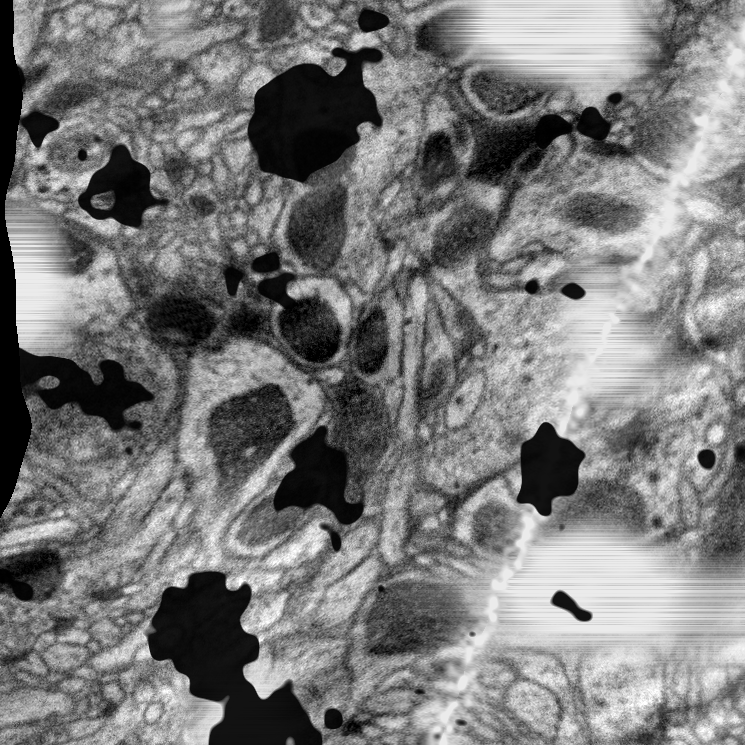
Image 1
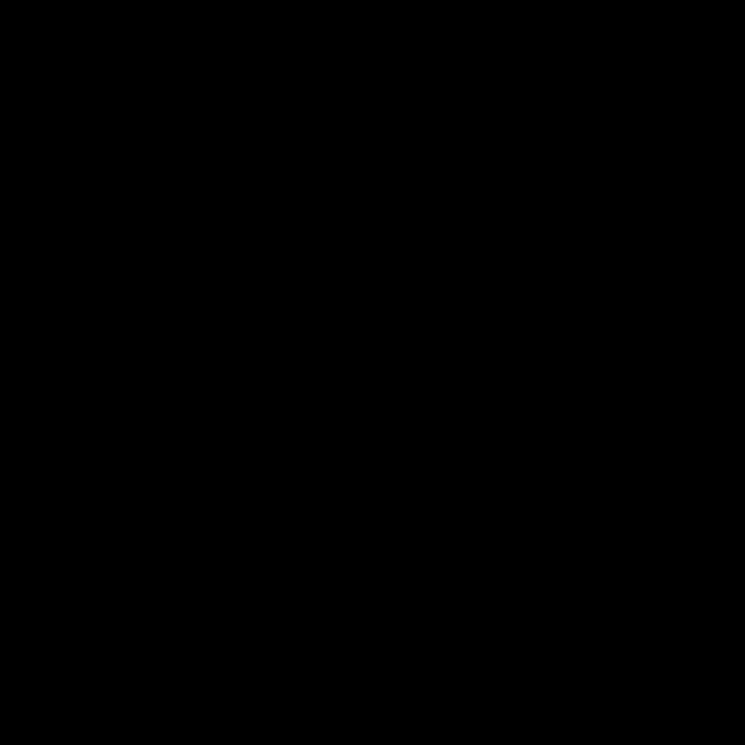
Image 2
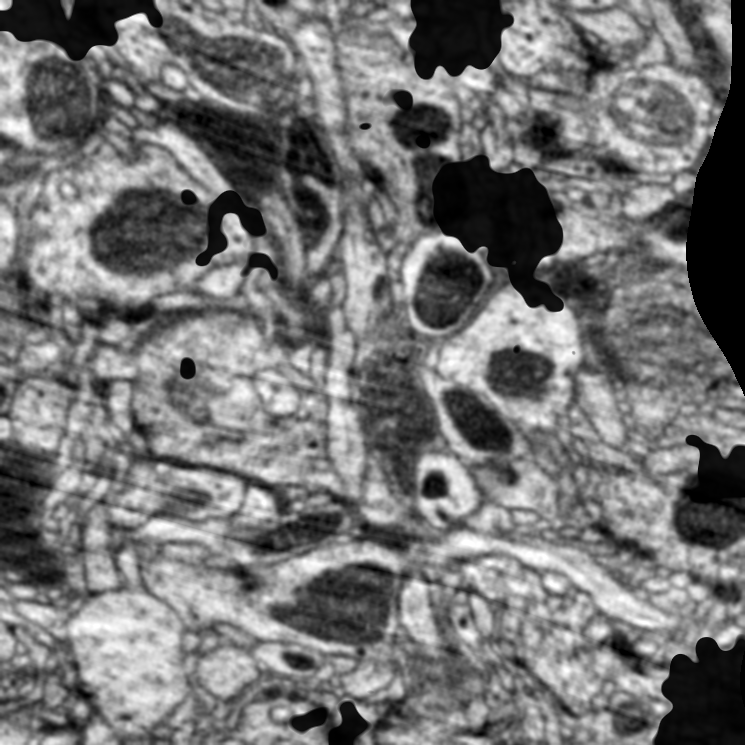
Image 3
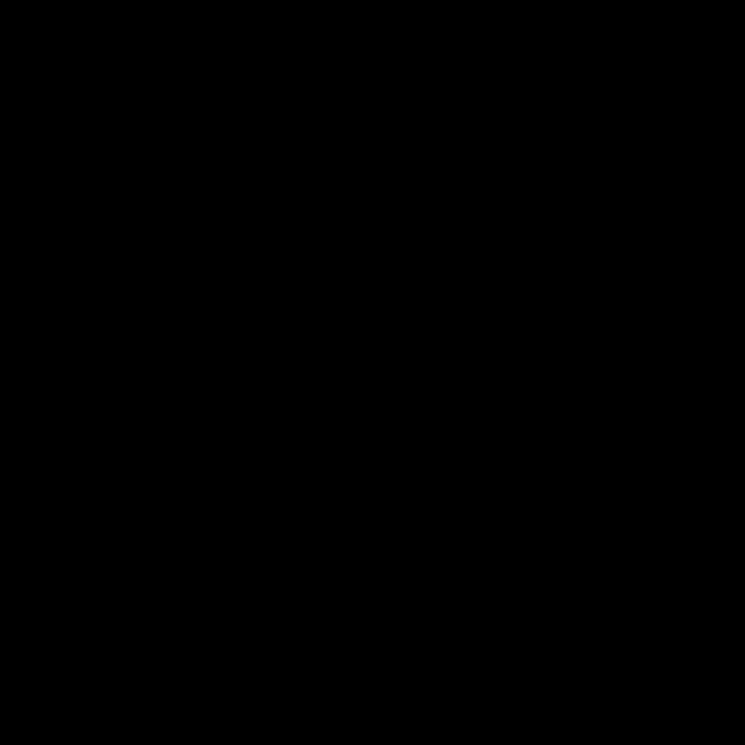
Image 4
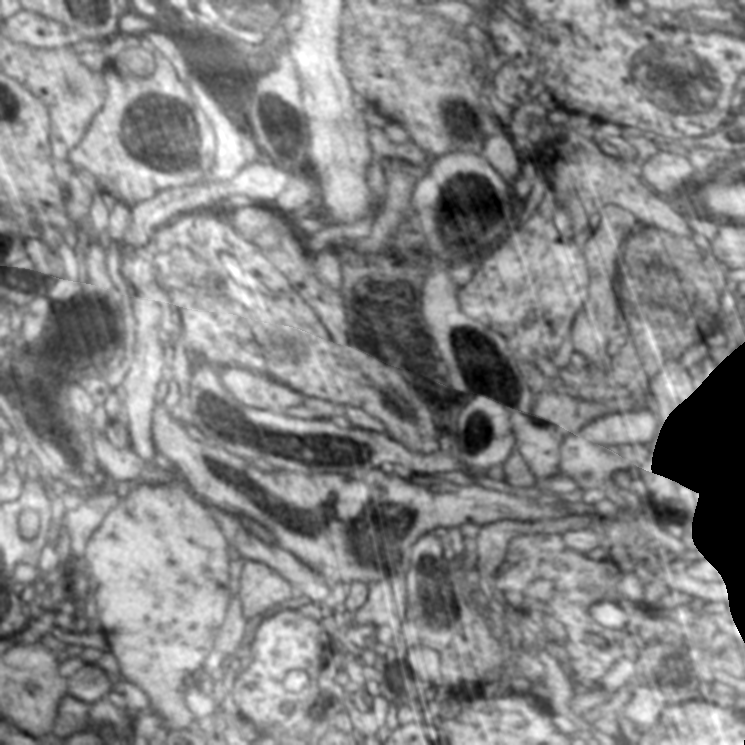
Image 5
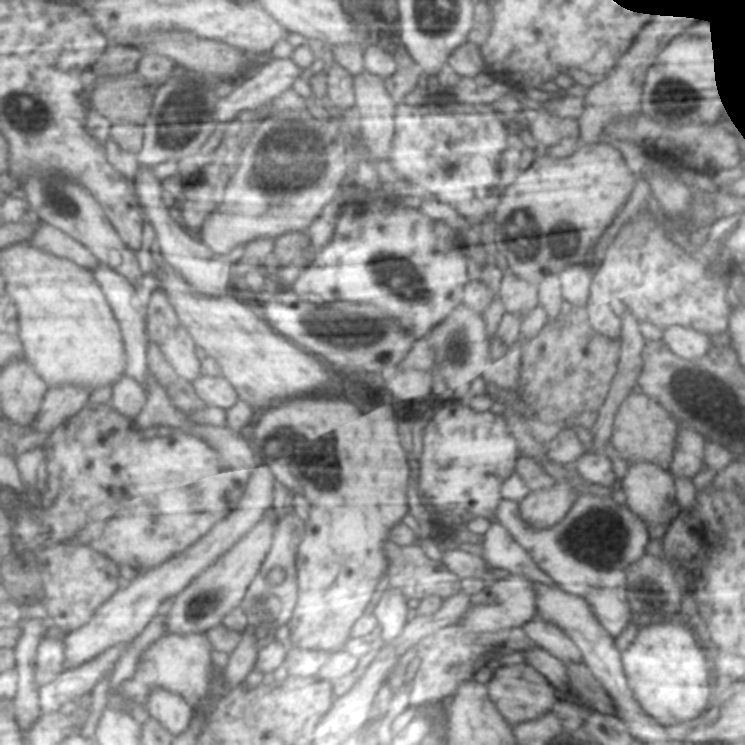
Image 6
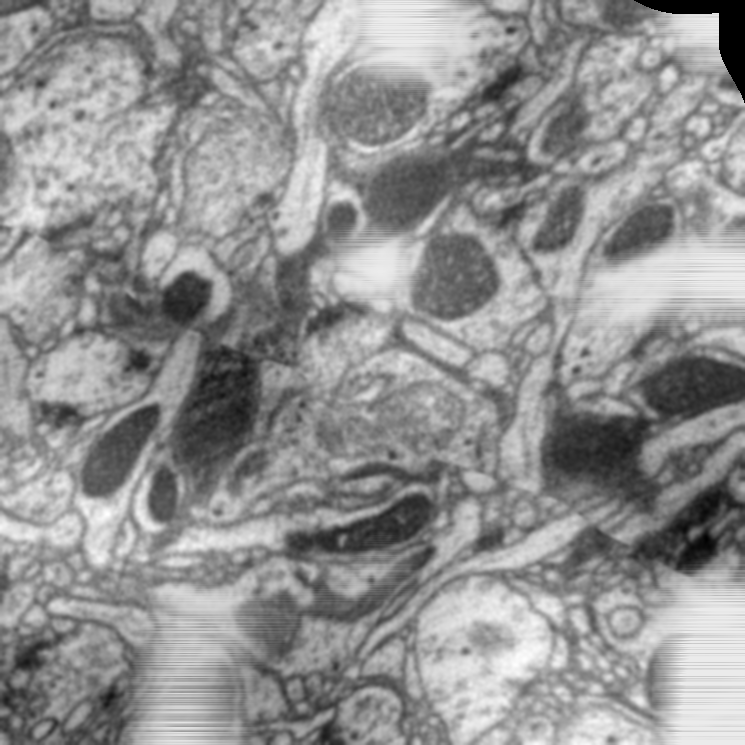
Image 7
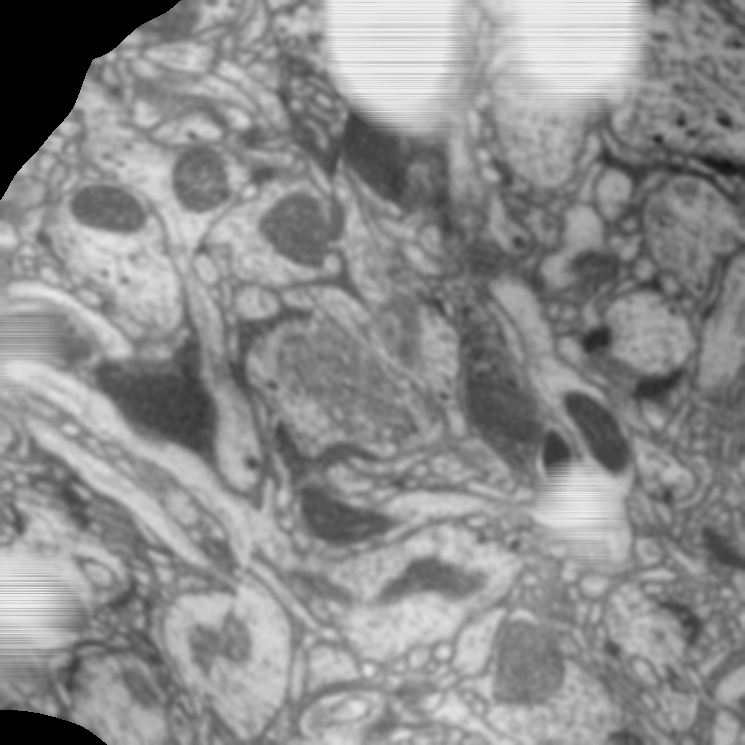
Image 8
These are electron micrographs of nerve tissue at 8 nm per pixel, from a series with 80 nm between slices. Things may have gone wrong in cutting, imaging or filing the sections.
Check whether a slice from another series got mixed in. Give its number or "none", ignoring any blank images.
6

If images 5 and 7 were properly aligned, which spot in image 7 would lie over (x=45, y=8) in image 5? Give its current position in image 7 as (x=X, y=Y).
(x=602, y=141)

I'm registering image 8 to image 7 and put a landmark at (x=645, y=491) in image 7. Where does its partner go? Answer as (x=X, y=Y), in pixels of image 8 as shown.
(x=105, y=451)

